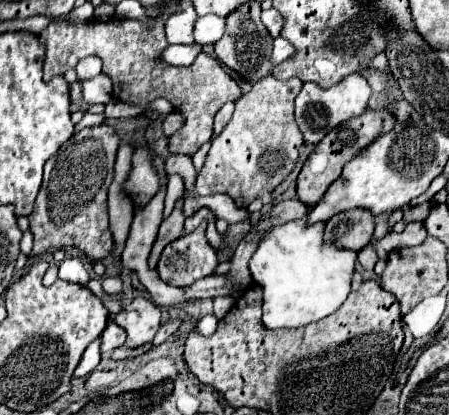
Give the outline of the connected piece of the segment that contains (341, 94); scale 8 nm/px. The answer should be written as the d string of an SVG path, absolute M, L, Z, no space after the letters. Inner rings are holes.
M350 74L342 82L338 82L332 88L326 88L326 90L320 88L318 84L306 82L302 86L300 94L296 96L296 122L298 122L298 128L304 136L304 140L310 144L318 144L340 122L346 122L350 118L364 114L370 108L368 106L370 96L372 96L372 88L362 74Z

